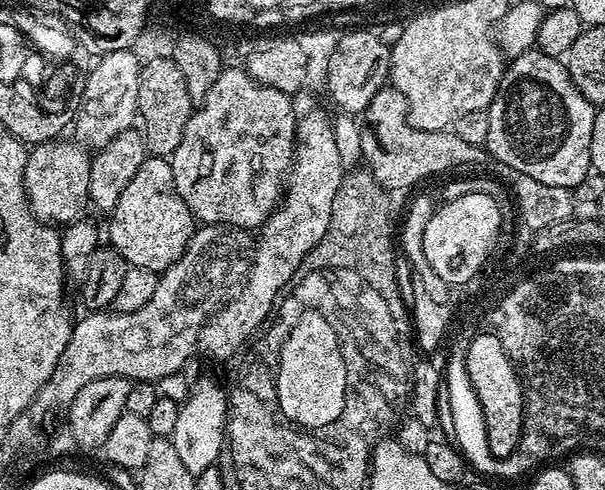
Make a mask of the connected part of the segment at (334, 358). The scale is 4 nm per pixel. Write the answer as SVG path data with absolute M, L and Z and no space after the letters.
M309 324L306 333L300 339L304 357L299 361L287 360L286 375L281 379L274 401L279 414L285 419L297 419L297 422L320 424L336 418L342 407L342 387L344 387L344 368L341 367L336 340L326 326Z

